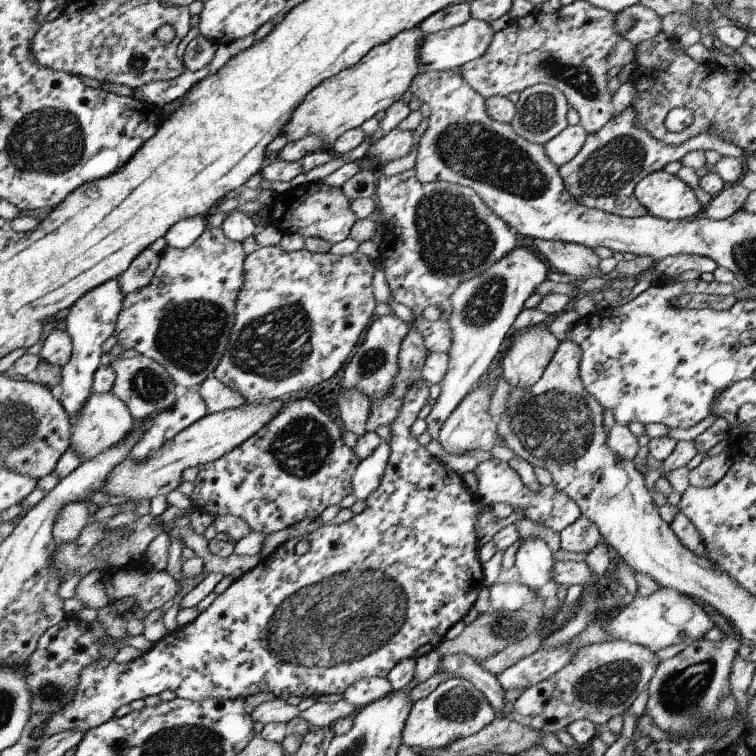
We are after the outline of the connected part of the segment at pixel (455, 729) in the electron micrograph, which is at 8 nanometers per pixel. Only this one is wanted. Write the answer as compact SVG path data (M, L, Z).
M461 677L447 679L440 682L439 686L436 686L428 695L413 702L401 729L400 742L413 750L444 749L457 739L475 734L478 730L487 726L495 717L496 714L491 705L474 684Z

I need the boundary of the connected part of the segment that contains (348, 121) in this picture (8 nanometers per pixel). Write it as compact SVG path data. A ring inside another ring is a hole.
M405 29L382 45L374 46L350 67L324 78L301 99L288 121L281 127L280 134L287 142L295 142L303 137L320 138L323 150L327 150L346 130L361 126L379 110L387 110L401 99L410 88L411 79L418 72L418 44L423 36Z

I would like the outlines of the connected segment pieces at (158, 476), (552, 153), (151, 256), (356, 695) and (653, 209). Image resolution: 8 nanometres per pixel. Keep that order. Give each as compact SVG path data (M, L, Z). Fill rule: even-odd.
M277 399L259 401L258 403L243 403L234 409L225 409L216 413L209 413L173 438L162 442L162 445L142 459L132 459L127 456L118 462L105 477L100 491L107 496L127 496L130 500L151 500L155 496L166 496L181 482L182 472L189 467L204 465L214 461L222 454L239 446L246 438L255 434L266 422L283 406Z
M579 123L567 125L543 145L546 157L559 168L573 158L584 145L586 132Z
M153 249L142 250L129 263L129 266L119 276L118 281L124 296L134 290L143 288L153 276L158 265L159 252Z
M367 677L352 682L342 690L341 700L360 709L370 702L383 698L389 691L393 690L386 678Z
M664 170L641 178L632 193L648 215L666 221L690 219L701 214L701 207L691 188L676 174Z

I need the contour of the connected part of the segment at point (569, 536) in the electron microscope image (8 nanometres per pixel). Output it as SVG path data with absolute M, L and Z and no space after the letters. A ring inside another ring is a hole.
M583 516L561 528L559 538L559 547L567 552L589 552L595 544L603 540L597 527Z

